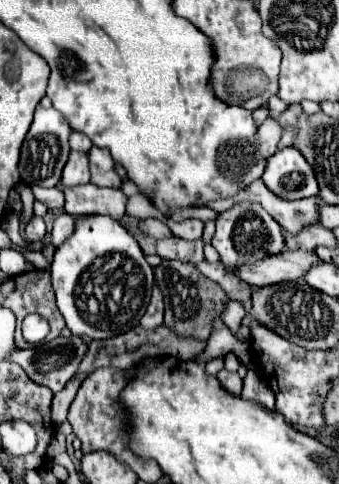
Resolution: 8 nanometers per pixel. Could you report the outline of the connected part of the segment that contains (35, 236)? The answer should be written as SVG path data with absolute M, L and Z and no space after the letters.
M32 216L30 222L28 222L26 228L24 228L26 240L30 240L30 242L40 242L40 240L44 238L44 234L46 234L46 224L44 224L44 220L42 220L40 216Z

